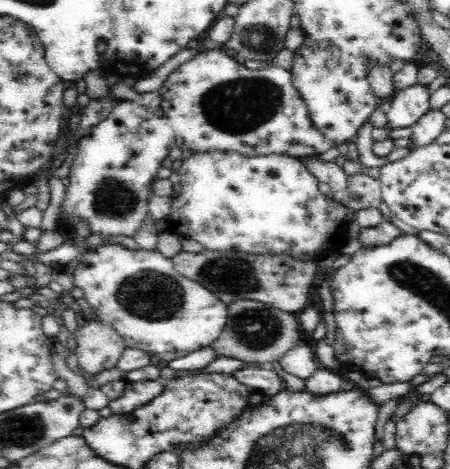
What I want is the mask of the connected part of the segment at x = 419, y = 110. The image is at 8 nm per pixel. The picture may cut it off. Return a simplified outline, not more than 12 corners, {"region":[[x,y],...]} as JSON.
{"region":[[415,83],[396,92],[385,112],[387,123],[370,139],[389,139],[427,114],[431,93]]}

